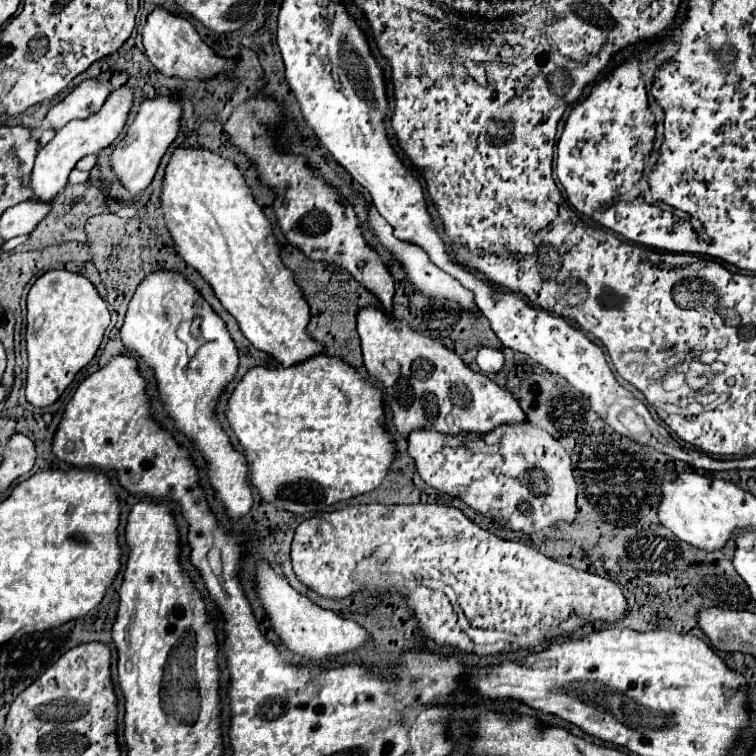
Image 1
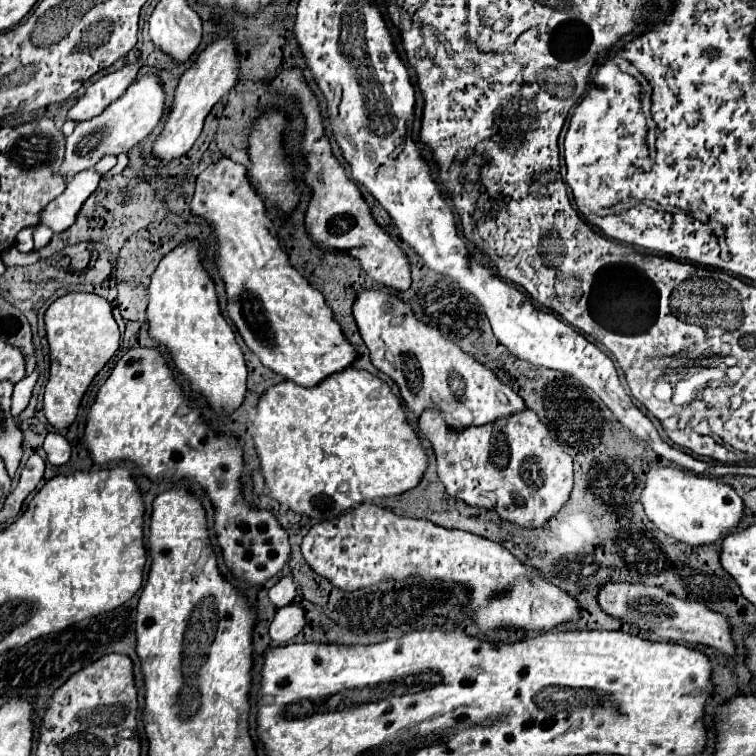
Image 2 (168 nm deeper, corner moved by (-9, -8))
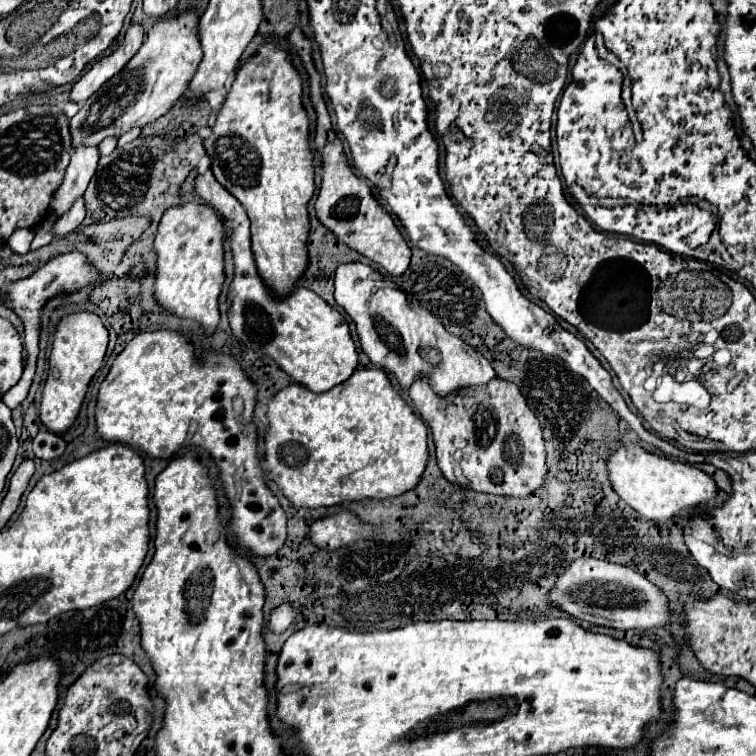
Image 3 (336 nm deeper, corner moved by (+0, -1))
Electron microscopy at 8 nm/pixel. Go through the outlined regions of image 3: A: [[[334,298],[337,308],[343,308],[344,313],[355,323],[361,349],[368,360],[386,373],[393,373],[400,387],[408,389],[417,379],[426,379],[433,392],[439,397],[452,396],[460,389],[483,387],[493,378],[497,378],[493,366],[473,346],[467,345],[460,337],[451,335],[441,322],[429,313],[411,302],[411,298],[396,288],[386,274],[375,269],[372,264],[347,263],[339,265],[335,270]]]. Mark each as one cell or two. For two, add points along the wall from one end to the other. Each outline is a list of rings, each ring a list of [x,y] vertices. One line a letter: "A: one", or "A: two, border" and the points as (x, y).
A: one

